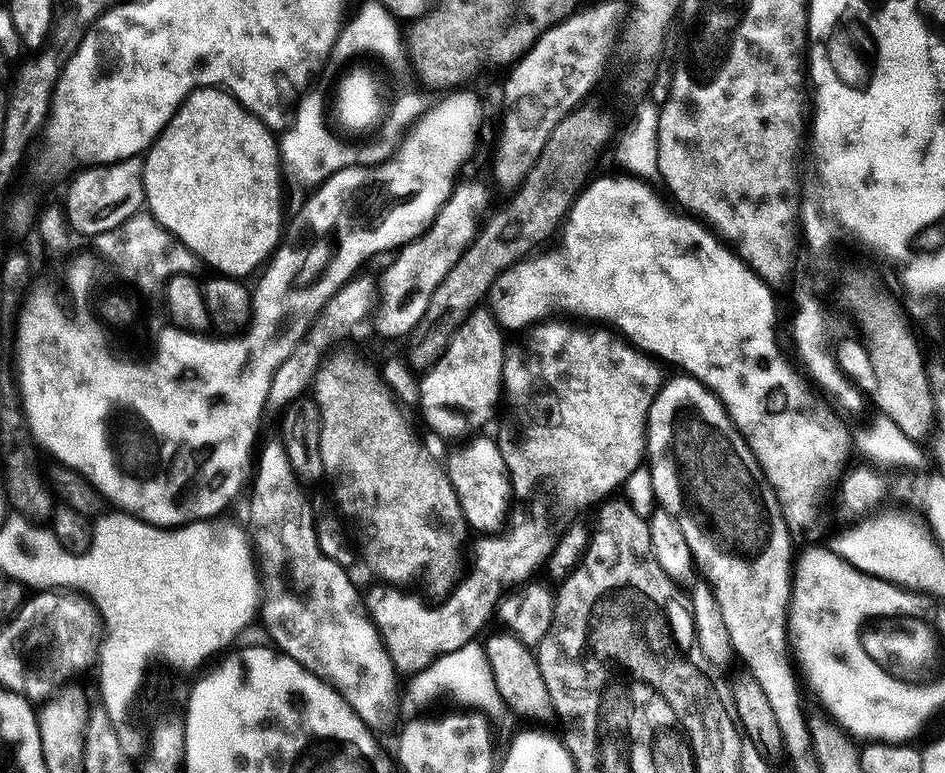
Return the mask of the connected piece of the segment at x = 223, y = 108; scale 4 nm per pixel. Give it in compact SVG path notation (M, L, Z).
M215 86L195 88L180 104L179 110L172 116L170 123L153 141L144 156L143 182L145 186L145 203L149 212L168 232L181 243L189 246L204 246L204 256L262 256L268 260L279 247L282 232L282 182L280 180L280 146L271 129L268 129L251 111L244 108L236 97Z

